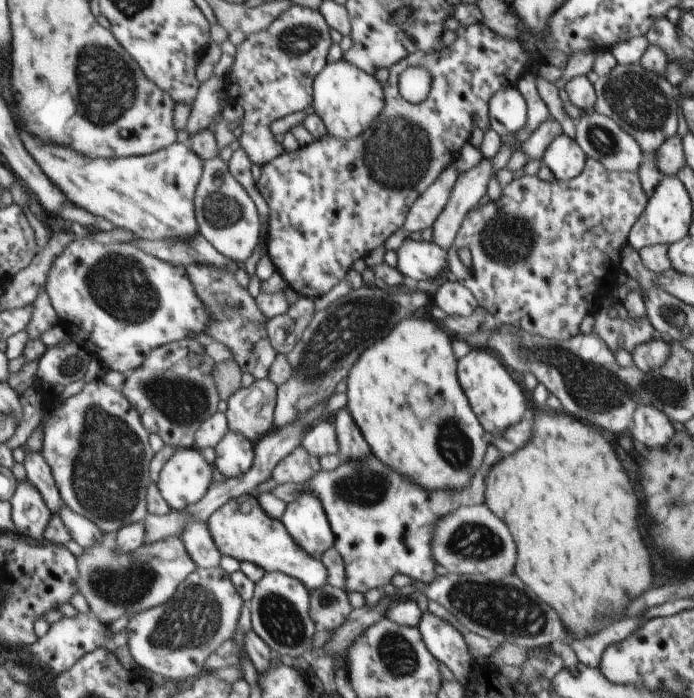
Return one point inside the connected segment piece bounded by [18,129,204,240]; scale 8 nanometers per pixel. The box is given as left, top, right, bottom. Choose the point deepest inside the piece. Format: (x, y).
(154, 196)

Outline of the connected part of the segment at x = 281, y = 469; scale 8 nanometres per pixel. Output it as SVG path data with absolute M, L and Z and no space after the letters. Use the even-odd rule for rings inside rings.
M298 445L286 458L283 458L273 472L273 478L281 485L284 483L303 483L310 480L320 468L320 458L308 454Z

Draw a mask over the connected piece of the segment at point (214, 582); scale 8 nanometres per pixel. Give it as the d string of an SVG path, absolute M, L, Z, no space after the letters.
M197 567L180 584L176 596L138 613L128 622L127 645L140 666L139 672L156 672L168 681L196 679L207 671L209 656L235 635L243 604L230 574L222 567Z

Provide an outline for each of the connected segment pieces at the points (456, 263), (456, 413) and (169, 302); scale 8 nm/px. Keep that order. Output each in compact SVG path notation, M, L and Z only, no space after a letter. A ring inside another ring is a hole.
M587 157L582 172L573 179L567 181L554 180L544 182L538 175L524 175L516 178L501 190L500 198L497 201L490 201L483 206L474 207L462 221L459 233L456 235L452 246L447 250L450 274L455 280L460 281L466 288L469 288L476 297L480 307L485 308L494 315L498 324L506 324L524 329L530 334L543 336L545 339L556 339L563 341L580 333L580 323L584 316L591 314L595 316L603 310L602 301L611 296L611 291L619 285L619 277L624 274L621 268L622 249L629 244L628 235L634 223L640 218L647 205L647 196L643 191L637 171L611 171L600 161ZM460 248L468 248L472 256L472 264L464 266L458 257Z
M408 316L403 318L389 333L388 336L382 337L382 340L375 342L370 348L367 348L360 356L356 364L349 372L347 382L347 405L346 408L356 421L363 437L369 444L370 452L374 453L384 464L390 465L397 470L406 480L422 485L425 489L433 491L434 489L456 489L466 486L473 474L480 468L484 460L489 444L493 440L492 435L488 435L484 427L480 424L478 417L474 414L470 406L466 393L462 390L457 375L457 362L452 351L452 341L454 337L444 328L440 328L431 318L418 318Z
M90 237L72 241L54 261L44 290L57 309L60 323L72 326L82 338L94 341L99 362L109 370L117 370L126 376L136 371L158 347L190 339L211 326L211 314L198 296L186 268L173 265L127 242L103 244Z

